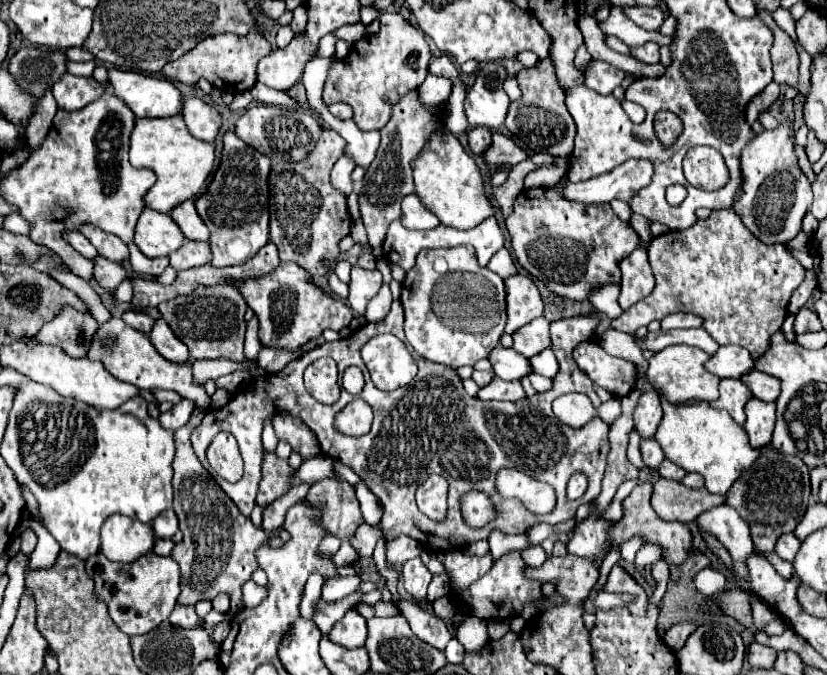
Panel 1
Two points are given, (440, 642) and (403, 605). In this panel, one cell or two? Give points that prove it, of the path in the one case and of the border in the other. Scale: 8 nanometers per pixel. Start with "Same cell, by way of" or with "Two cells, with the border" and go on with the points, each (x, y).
Same cell, by way of (419, 625)

